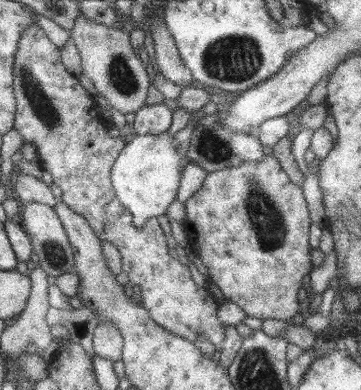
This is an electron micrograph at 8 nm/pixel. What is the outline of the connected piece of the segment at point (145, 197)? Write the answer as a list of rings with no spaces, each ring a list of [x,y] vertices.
[[[175,134],[134,135],[120,151],[111,168],[111,183],[117,200],[130,211],[133,223],[142,227],[148,219],[163,220],[168,207],[177,200],[176,193],[185,164]]]

